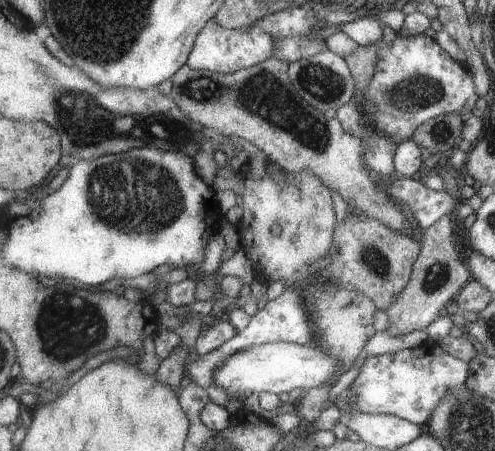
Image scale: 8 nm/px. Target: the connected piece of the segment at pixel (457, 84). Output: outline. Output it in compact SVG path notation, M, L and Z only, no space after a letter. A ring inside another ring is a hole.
M396 34L392 45L382 44L377 55L379 62L369 90L365 95L357 93L357 97L361 100L366 112L370 112L367 115L371 120L371 125L390 137L396 144L410 140L421 124L438 115L446 113L468 114L478 100L472 74L468 70L464 70L462 65L458 64L458 61L432 37L425 35L401 37Z

